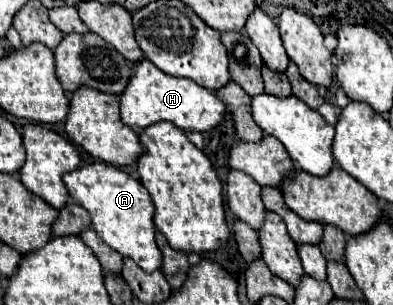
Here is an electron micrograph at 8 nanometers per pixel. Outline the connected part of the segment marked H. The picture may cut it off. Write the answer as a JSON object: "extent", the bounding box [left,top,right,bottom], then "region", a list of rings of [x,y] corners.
{"extent":[120,60,226,132],"region":[[[142,60],[134,64],[134,74],[120,96],[120,112],[124,118],[124,124],[130,128],[144,130],[156,122],[172,122],[180,130],[196,130],[196,132],[208,132],[224,122],[226,116],[226,104],[206,88],[200,88],[194,80],[188,78],[174,78],[164,72],[160,72],[150,60]]]}

